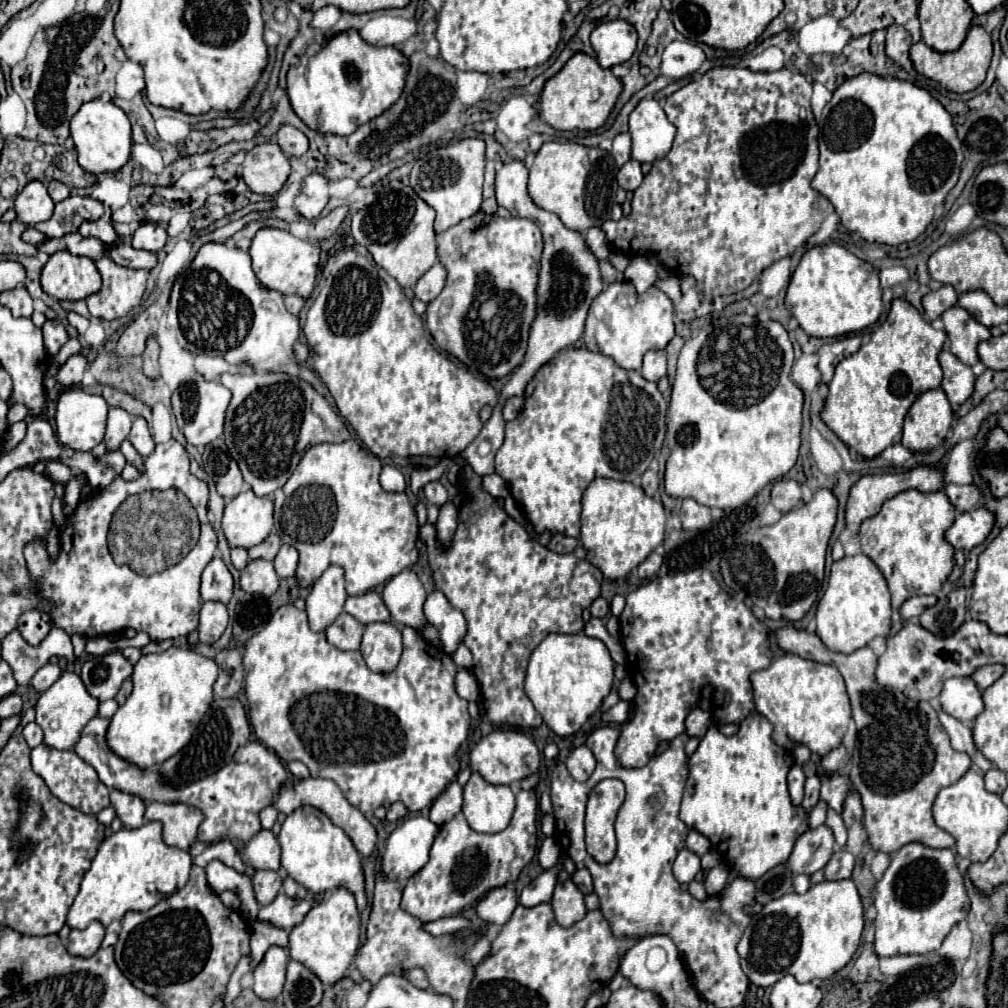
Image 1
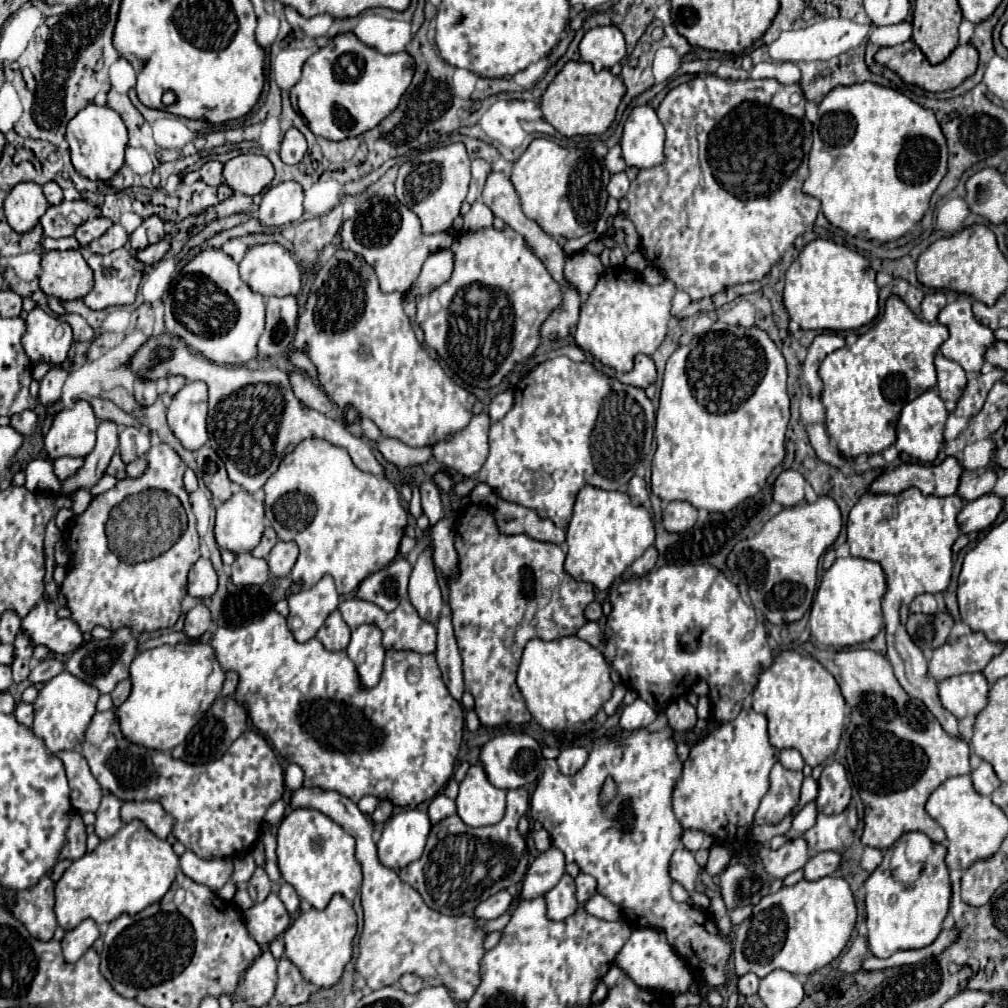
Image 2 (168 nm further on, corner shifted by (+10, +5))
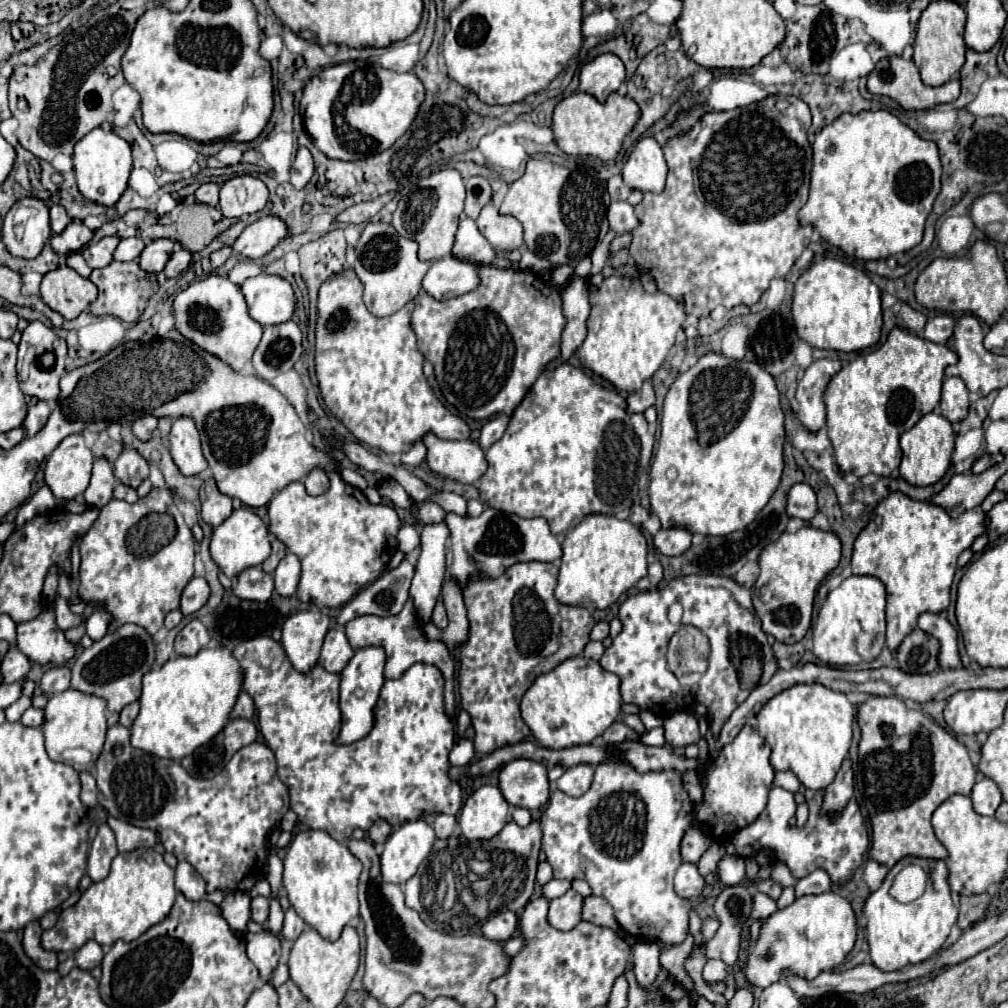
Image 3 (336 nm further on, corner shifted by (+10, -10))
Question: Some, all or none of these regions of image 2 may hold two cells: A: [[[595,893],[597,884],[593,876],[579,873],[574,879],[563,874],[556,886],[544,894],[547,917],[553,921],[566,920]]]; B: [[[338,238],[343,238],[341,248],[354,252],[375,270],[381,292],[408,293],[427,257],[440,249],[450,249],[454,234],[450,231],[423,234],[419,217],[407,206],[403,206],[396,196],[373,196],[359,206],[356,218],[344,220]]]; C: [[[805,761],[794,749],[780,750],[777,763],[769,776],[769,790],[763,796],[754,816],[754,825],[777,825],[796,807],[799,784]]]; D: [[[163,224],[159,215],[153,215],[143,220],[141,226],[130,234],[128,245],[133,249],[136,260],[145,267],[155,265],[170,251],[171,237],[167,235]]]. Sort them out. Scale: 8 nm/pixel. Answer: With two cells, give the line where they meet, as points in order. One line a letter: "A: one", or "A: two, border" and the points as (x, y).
A: two, border (575, 879), (575, 899), (580, 904)
B: one
C: two, border (778, 760), (788, 769), (801, 771)
D: two, border (168, 236), (151, 243), (134, 251)

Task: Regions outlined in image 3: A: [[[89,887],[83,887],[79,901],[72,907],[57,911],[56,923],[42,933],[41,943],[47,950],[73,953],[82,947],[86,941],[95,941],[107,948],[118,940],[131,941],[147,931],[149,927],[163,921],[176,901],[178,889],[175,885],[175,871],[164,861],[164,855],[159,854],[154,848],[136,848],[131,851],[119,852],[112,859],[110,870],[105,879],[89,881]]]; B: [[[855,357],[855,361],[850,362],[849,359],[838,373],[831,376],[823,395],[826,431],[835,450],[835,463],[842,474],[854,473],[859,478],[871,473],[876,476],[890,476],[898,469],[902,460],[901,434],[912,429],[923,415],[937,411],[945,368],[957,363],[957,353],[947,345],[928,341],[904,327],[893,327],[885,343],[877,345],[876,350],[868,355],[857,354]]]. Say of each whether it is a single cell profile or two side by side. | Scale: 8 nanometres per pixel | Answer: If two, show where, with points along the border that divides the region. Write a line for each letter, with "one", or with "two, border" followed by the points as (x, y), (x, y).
A: one
B: one

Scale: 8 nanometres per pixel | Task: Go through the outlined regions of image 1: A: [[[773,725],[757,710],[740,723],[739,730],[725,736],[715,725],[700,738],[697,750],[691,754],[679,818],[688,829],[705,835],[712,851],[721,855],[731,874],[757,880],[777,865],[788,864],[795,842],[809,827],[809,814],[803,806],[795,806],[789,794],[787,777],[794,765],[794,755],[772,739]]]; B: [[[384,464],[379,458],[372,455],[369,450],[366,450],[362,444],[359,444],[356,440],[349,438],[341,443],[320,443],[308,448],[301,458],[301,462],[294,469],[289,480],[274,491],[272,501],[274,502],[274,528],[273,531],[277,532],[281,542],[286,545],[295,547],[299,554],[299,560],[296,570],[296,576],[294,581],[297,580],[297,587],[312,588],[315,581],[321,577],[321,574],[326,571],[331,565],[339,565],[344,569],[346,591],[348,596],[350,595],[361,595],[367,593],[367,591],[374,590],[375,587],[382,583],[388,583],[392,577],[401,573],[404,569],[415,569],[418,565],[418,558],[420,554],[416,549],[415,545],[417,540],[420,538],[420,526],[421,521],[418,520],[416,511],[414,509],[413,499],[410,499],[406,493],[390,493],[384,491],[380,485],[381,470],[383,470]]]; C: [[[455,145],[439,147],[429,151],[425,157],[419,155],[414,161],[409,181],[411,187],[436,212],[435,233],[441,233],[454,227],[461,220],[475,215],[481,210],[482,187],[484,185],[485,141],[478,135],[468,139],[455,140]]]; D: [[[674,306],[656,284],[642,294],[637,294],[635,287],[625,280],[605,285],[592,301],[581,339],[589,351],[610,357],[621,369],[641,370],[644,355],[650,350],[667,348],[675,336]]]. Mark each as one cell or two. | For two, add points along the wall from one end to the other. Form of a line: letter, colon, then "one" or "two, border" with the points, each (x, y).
A: one
B: one
C: one
D: one

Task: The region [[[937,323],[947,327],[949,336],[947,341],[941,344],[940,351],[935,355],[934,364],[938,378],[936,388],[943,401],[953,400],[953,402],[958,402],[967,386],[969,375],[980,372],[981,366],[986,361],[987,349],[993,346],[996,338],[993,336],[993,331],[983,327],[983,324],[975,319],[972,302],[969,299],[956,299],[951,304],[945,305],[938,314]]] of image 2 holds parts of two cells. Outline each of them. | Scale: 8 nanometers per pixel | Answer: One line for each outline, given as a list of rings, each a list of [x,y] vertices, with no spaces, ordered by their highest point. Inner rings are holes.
[[[969,299],[954,300],[951,304],[947,304],[942,308],[938,314],[938,324],[943,324],[947,327],[949,336],[946,342],[943,342],[940,347],[940,353],[945,356],[948,360],[953,360],[960,364],[961,368],[965,370],[965,373],[971,375],[979,373],[981,366],[983,366],[985,354],[987,349],[996,342],[994,332],[987,327],[983,327],[979,321],[975,319],[972,311],[972,302]]]
[[[940,352],[935,355],[934,364],[938,378],[936,388],[939,397],[943,401],[953,400],[953,402],[958,402],[967,386],[969,374],[965,373],[960,364],[948,360]]]

